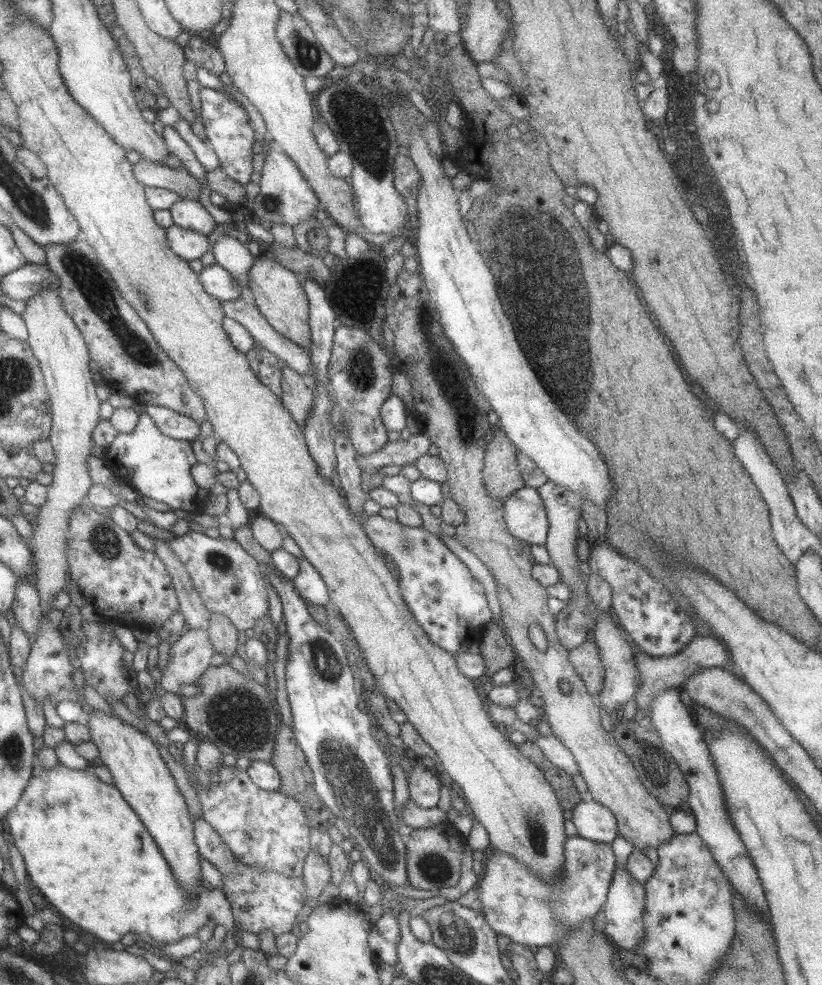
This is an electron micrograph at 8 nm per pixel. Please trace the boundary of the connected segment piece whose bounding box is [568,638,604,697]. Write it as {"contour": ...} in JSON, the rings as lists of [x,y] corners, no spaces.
{"contour":[[[587,638],[581,647],[568,652],[568,660],[584,682],[586,692],[596,697],[602,688],[604,668],[599,661],[599,651],[591,638]]]}

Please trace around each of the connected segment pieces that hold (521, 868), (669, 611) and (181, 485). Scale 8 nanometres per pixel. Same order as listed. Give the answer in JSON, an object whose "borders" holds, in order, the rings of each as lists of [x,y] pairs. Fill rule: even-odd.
{"borders":[[[[577,835],[568,836],[563,843],[562,855],[564,859],[560,868],[560,877],[552,881],[544,881],[534,875],[526,864],[495,848],[486,855],[485,869],[476,882],[475,892],[477,900],[481,903],[480,913],[496,934],[507,936],[510,942],[523,946],[554,946],[566,932],[570,932],[574,926],[580,926],[584,920],[592,920],[599,912],[599,908],[605,904],[616,867],[616,858],[610,844],[587,840]],[[554,920],[560,920],[560,926],[554,925]]],[[[603,542],[589,549],[586,562],[594,574],[603,580],[611,592],[611,612],[620,624],[623,632],[635,645],[652,657],[671,656],[679,652],[689,640],[695,637],[695,630],[690,618],[681,610],[662,584],[659,584],[649,571],[637,561],[626,558],[622,552]]],[[[145,412],[139,415],[133,432],[129,434],[119,432],[115,435],[109,446],[105,447],[102,458],[113,475],[120,478],[123,483],[131,485],[140,496],[166,504],[171,510],[176,509],[185,511],[187,514],[195,514],[203,510],[201,504],[204,504],[209,498],[208,493],[197,486],[189,475],[189,468],[197,462],[191,451],[191,442],[175,440],[161,434],[153,419]]]]}

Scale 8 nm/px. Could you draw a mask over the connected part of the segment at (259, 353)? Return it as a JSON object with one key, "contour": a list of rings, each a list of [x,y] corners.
{"contour":[[[253,348],[246,352],[246,357],[249,368],[253,371],[257,380],[279,397],[282,391],[280,385],[282,366],[276,356],[263,348]]]}

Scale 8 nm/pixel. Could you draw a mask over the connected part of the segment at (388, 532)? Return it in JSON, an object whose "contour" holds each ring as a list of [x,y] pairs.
{"contour":[[[340,428],[333,430],[333,434],[335,434],[333,435],[333,442],[336,456],[335,483],[337,488],[344,495],[345,501],[347,501],[347,507],[349,507],[351,513],[357,517],[363,533],[365,533],[365,536],[367,536],[367,539],[373,545],[377,556],[381,558],[385,557],[384,560],[389,560],[395,565],[398,573],[396,580],[399,593],[401,593],[401,597],[403,597],[416,623],[429,636],[431,643],[445,650],[445,652],[451,654],[454,658],[459,653],[465,653],[471,644],[479,644],[485,623],[493,620],[493,615],[487,605],[481,584],[471,576],[469,570],[444,546],[444,543],[437,536],[429,534],[422,527],[404,526],[403,524],[399,524],[397,520],[388,520],[385,522],[381,516],[369,515],[362,510],[363,503],[367,500],[368,494],[363,492],[359,486],[359,474],[361,470],[354,459],[356,450],[353,448],[349,437],[340,432]]]}

